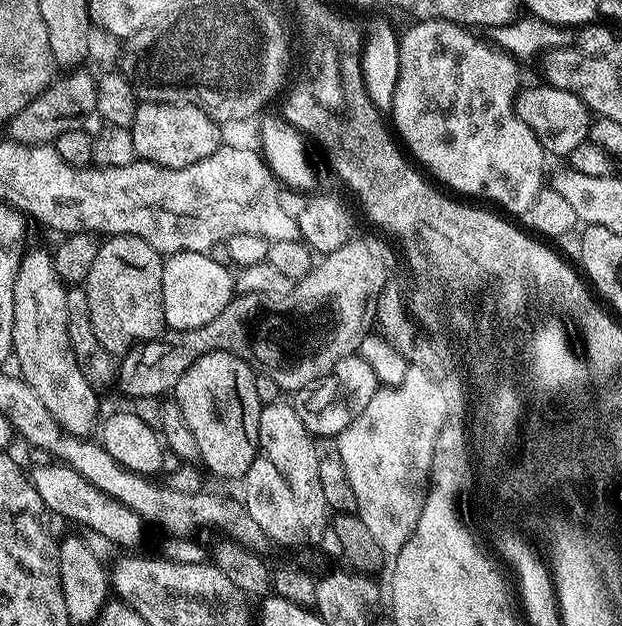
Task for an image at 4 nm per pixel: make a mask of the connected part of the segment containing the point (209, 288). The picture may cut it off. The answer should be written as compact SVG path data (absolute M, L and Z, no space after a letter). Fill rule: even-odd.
M183 250L164 258L162 268L162 304L164 324L168 330L189 330L210 324L234 297L234 274L231 269L218 264L208 252L199 254Z

